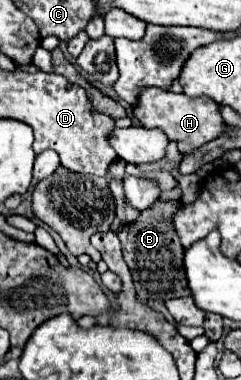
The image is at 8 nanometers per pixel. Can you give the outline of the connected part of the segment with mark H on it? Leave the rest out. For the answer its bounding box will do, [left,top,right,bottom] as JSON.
[132,87,224,153]

